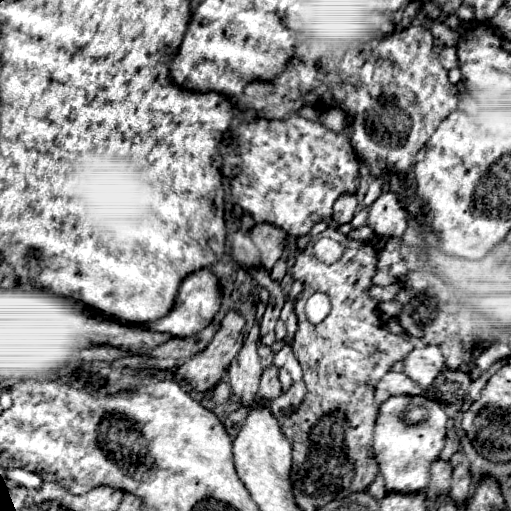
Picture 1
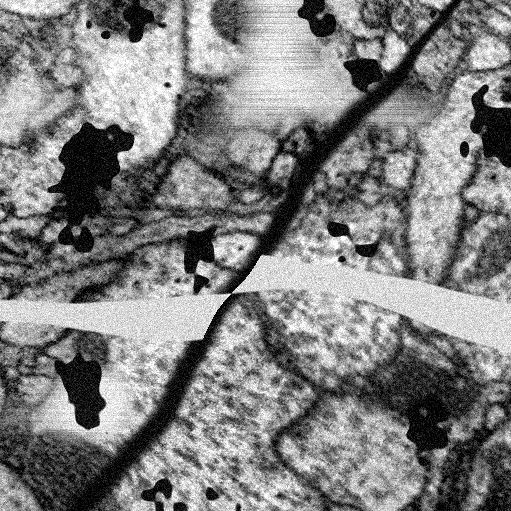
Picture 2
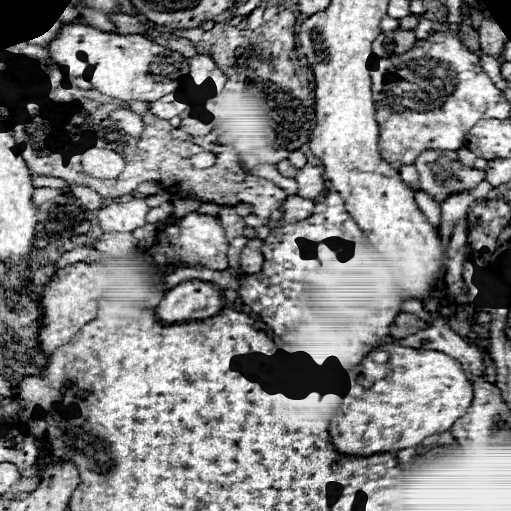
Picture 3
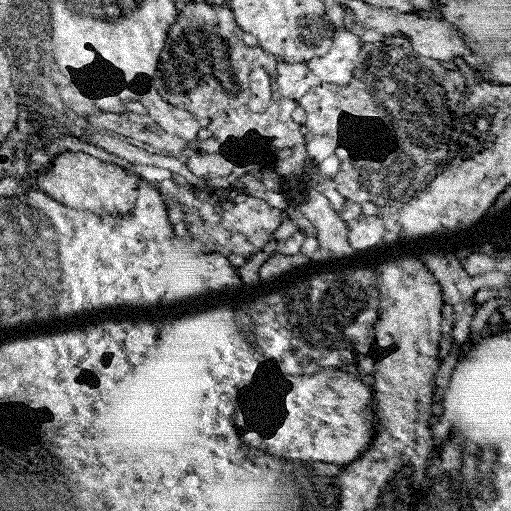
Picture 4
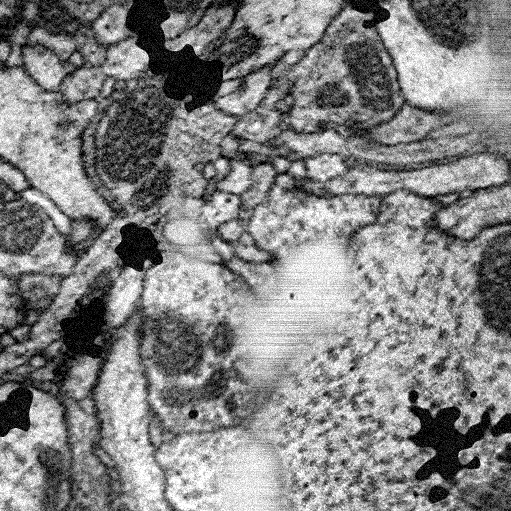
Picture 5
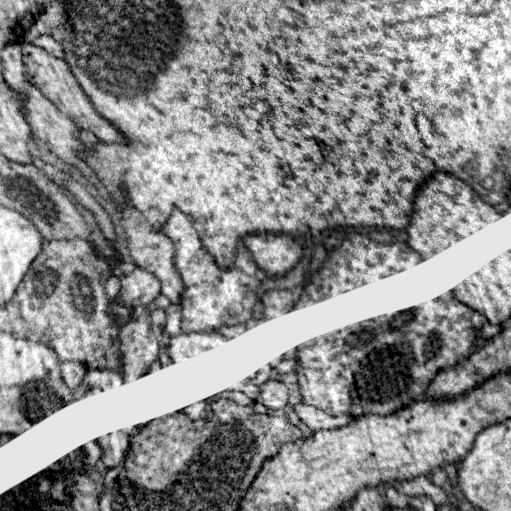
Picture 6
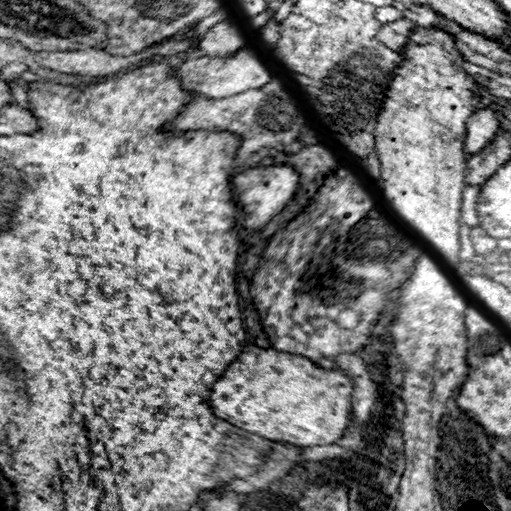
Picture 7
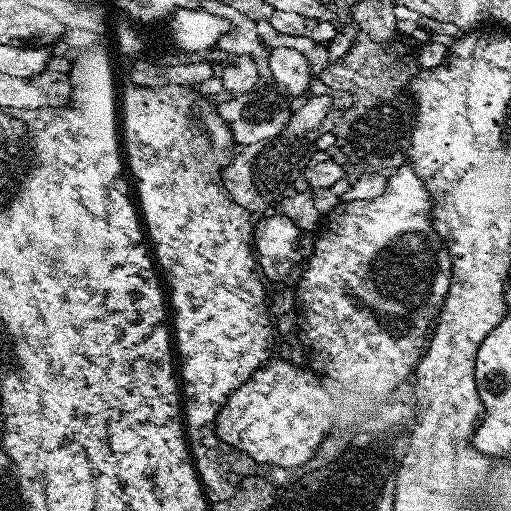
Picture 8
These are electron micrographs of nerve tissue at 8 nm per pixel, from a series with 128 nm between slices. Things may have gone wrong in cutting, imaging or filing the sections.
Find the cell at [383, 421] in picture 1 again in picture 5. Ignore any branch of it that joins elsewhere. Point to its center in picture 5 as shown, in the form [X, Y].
[287, 9]

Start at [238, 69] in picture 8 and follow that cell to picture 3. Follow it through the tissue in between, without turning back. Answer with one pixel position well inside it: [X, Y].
[127, 217]

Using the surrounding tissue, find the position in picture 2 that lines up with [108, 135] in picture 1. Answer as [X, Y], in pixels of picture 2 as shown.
[185, 416]

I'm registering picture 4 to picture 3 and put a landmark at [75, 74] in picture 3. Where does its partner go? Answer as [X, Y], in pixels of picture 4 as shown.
[248, 11]

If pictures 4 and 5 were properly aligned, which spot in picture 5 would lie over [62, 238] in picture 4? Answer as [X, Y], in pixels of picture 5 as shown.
[478, 266]

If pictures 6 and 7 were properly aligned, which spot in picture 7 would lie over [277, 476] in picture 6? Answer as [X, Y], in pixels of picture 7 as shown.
[405, 126]

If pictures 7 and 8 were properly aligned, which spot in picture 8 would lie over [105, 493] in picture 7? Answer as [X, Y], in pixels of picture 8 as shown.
[132, 510]

